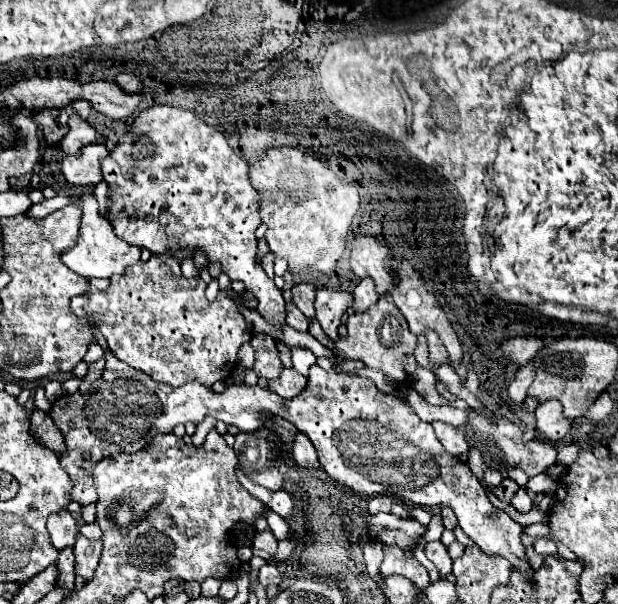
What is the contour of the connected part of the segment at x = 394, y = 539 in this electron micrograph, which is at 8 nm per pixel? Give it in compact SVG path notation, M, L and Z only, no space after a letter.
M379 512L365 518L365 528L369 538L381 538L389 546L399 546L403 550L415 550L425 534L425 526L417 520L403 520L393 514Z

